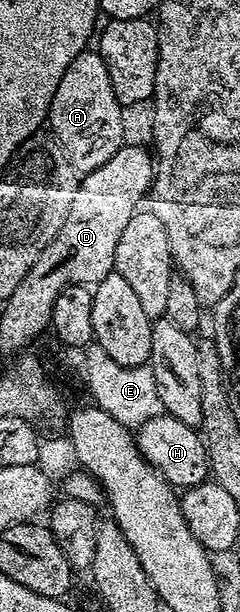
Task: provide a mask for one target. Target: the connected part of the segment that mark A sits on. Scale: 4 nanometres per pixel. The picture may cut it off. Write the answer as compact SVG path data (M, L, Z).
M86 49L78 53L75 61L67 65L67 73L63 73L49 106L47 127L73 170L84 173L99 169L99 165L107 165L122 147L125 123L121 114L123 108L115 97L115 89L111 89L107 65L96 50Z

